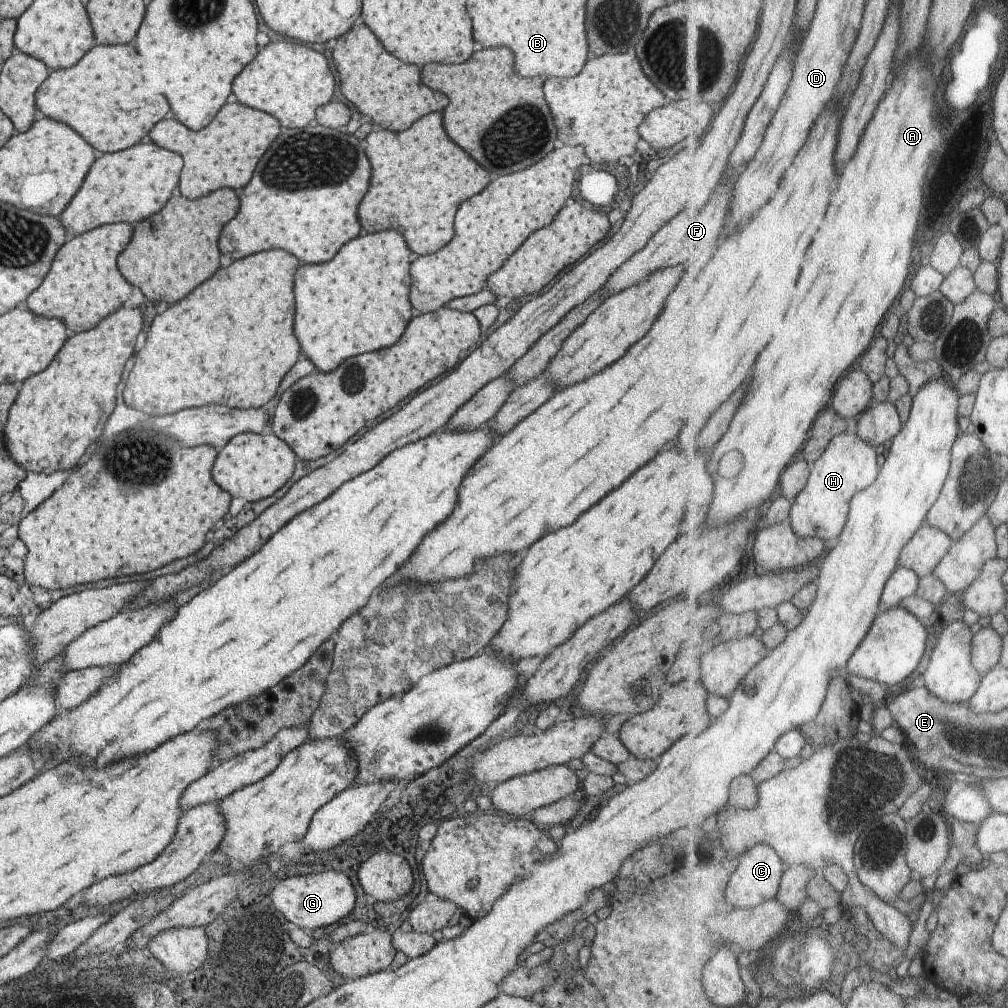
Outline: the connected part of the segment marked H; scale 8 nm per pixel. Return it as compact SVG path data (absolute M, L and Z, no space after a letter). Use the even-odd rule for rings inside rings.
M858 433L838 435L827 451L814 462L807 487L796 497L791 519L793 530L803 538L840 539L851 513L851 502L859 492L870 488L879 479L880 448L861 439Z

